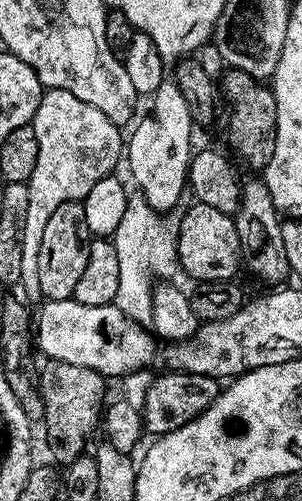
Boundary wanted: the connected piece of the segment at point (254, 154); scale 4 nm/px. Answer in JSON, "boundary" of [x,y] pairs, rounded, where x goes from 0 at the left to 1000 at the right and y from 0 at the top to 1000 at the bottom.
{"boundary":[[[758,138],[735,156],[735,188],[755,194],[768,222],[755,228],[755,283],[768,289],[765,305],[798,315],[821,331],[838,331],[838,341],[871,341],[884,331],[894,311],[907,311],[907,279],[914,277],[914,196],[901,190],[897,170],[877,168],[858,156],[834,156],[798,140]]]}

